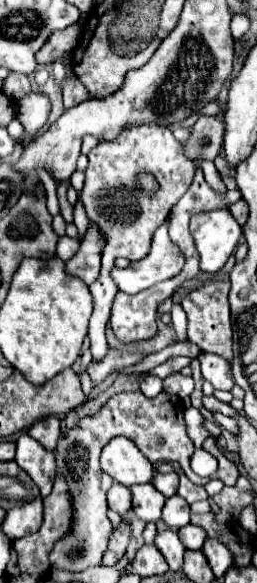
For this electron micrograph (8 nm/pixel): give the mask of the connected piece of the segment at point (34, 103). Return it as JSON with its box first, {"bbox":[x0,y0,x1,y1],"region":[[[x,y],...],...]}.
{"bbox":[17,93,51,143],"region":[[[29,93],[21,101],[17,101],[17,119],[25,127],[25,135],[21,143],[25,143],[35,131],[39,131],[45,125],[49,111],[51,111],[51,103],[43,93]]]}

